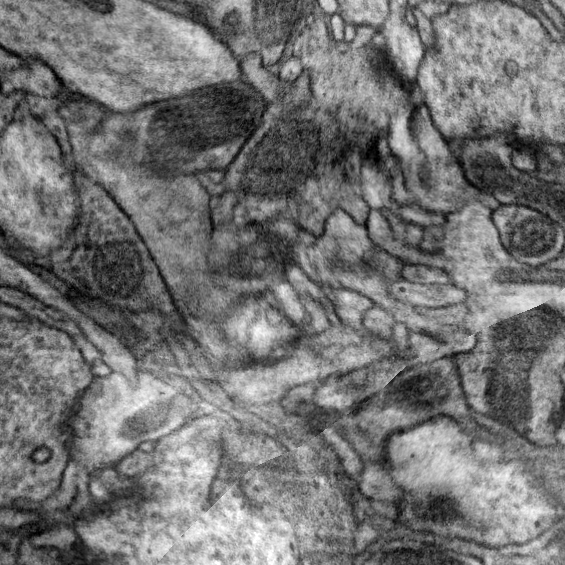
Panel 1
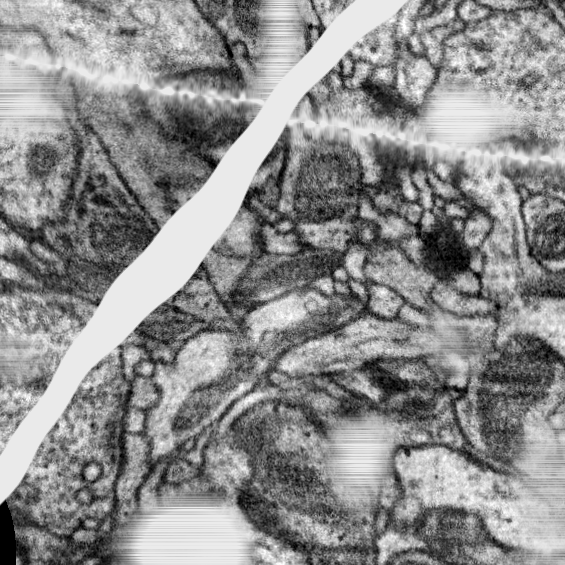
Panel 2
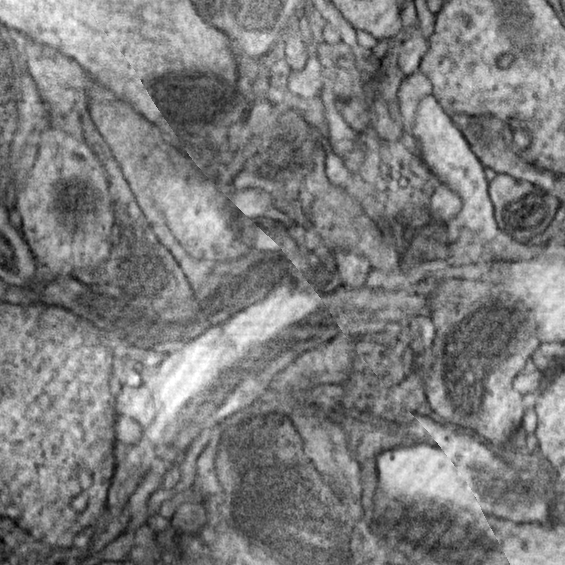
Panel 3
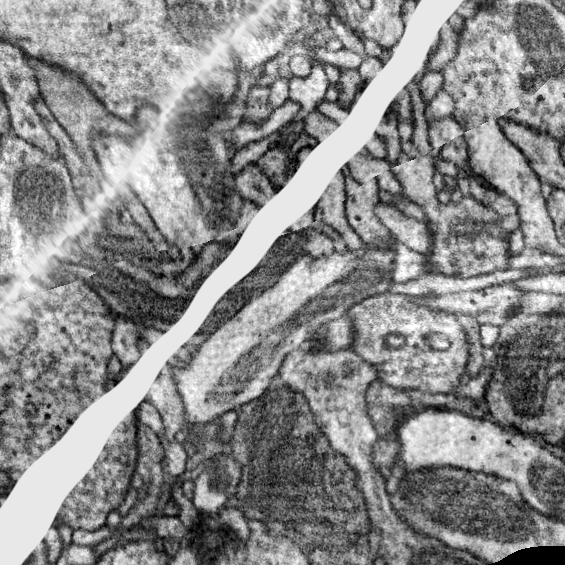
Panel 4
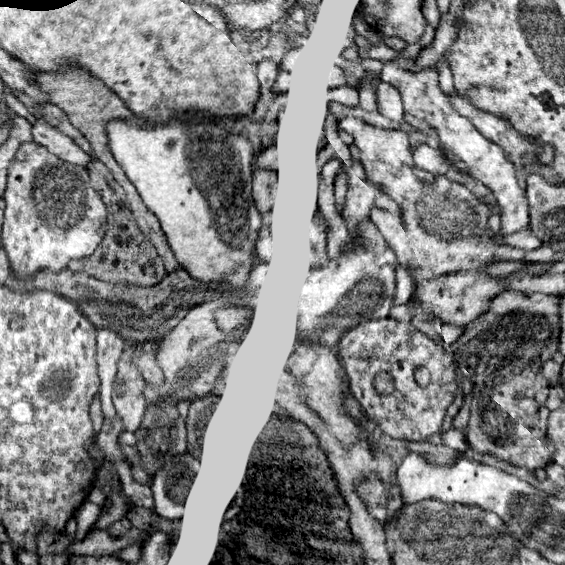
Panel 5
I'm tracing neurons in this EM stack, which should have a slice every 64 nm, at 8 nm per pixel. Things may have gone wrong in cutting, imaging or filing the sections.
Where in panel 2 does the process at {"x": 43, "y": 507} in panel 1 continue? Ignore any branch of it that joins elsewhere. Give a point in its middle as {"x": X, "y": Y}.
{"x": 133, "y": 472}

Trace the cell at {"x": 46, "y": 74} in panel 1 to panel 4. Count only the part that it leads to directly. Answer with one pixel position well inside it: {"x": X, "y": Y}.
{"x": 11, "y": 68}

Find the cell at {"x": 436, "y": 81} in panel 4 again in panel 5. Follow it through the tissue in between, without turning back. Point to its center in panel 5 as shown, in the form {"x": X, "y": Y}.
{"x": 470, "y": 151}

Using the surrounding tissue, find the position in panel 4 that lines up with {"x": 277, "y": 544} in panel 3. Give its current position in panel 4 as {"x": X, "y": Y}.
{"x": 293, "y": 523}

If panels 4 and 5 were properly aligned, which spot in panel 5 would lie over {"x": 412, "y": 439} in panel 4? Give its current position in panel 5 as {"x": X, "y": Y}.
{"x": 406, "y": 480}

